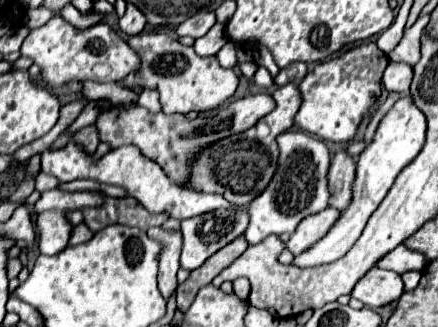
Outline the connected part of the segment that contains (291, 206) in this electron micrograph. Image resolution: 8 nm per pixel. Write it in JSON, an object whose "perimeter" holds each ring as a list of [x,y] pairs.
{"perimeter":[[[284,132],[278,136],[280,164],[270,186],[250,202],[250,226],[244,234],[248,246],[262,242],[270,234],[292,234],[294,228],[306,216],[328,208],[328,188],[326,188],[326,168],[330,166],[330,152],[322,140],[314,140],[304,132]]]}

